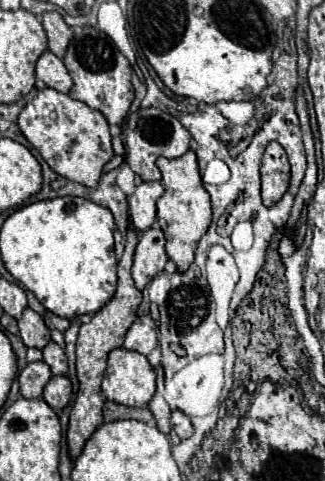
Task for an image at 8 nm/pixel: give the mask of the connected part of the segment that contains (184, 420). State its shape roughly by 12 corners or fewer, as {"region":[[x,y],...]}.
{"region":[[174,410],[170,416],[174,432],[190,438],[194,426],[184,412]]}

